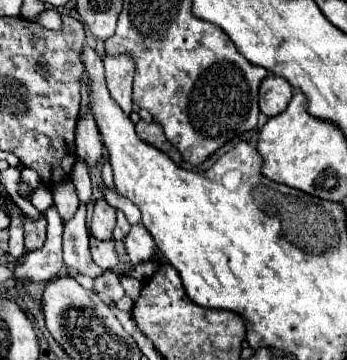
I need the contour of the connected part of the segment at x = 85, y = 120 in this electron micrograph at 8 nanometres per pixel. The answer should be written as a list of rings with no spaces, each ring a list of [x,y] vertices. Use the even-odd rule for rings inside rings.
[[[85,111],[77,117],[77,135],[75,135],[75,151],[87,163],[87,167],[95,167],[101,161],[101,135],[95,125],[93,113]]]

